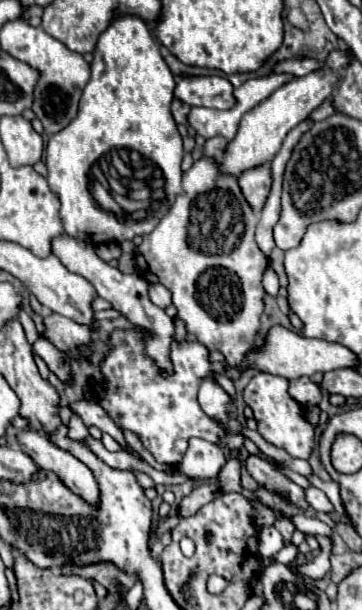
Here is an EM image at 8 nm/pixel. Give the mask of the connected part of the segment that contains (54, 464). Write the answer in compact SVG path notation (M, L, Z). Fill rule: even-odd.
M23 429L17 433L17 443L23 453L27 453L41 469L57 475L73 493L83 497L87 503L97 505L99 501L99 487L93 473L75 459L71 453L55 447L43 435Z

